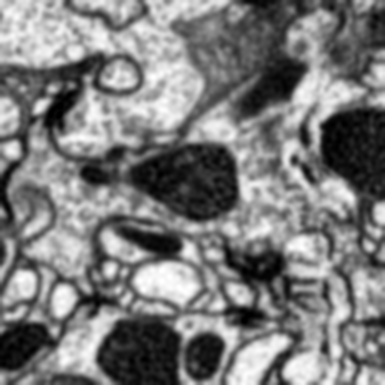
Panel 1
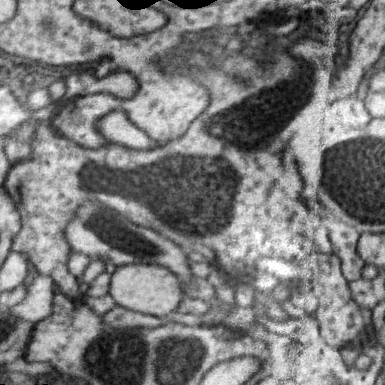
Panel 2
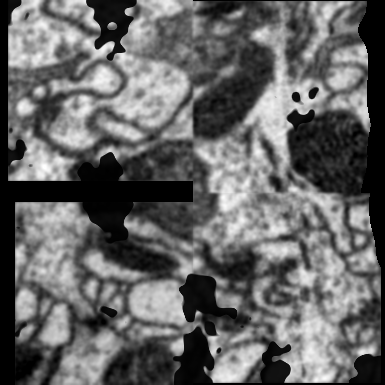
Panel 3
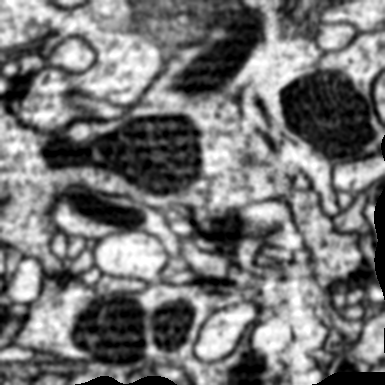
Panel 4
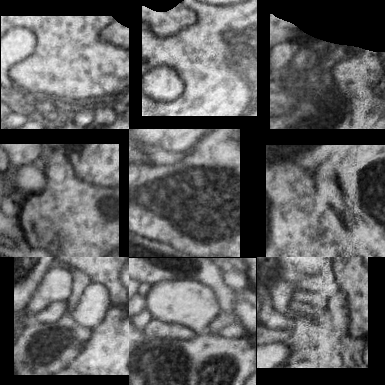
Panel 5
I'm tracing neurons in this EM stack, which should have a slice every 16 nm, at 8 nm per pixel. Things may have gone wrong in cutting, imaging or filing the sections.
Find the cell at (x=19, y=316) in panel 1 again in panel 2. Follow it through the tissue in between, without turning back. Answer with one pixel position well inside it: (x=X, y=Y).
(x=7, y=300)

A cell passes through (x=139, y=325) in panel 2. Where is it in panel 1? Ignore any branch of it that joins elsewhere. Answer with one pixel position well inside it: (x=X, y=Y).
(x=140, y=308)

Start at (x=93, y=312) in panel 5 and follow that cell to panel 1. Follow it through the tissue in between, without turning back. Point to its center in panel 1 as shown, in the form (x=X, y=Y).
(x=64, y=299)

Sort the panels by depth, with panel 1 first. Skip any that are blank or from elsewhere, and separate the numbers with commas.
1, 5, 4, 3, 2

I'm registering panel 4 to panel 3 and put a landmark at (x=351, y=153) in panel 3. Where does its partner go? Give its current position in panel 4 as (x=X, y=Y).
(x=344, y=112)

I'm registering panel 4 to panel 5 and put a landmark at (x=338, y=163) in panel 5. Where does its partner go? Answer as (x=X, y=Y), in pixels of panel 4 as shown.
(x=259, y=84)

